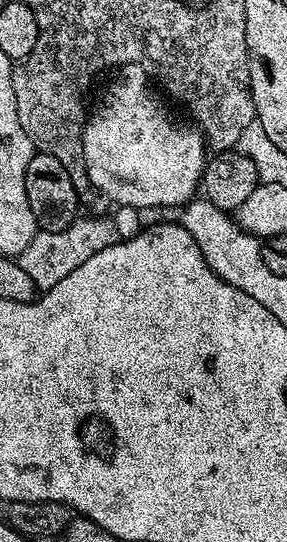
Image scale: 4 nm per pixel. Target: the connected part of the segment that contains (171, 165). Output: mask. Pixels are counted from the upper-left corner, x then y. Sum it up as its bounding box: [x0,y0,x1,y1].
[85,63,207,208]

